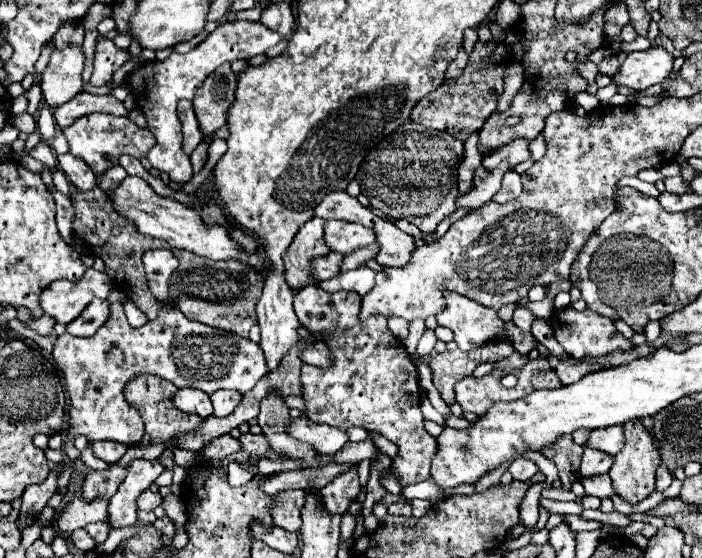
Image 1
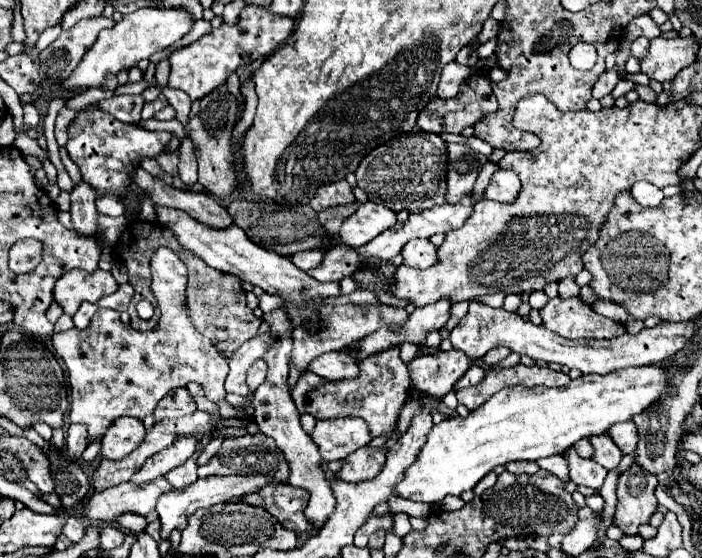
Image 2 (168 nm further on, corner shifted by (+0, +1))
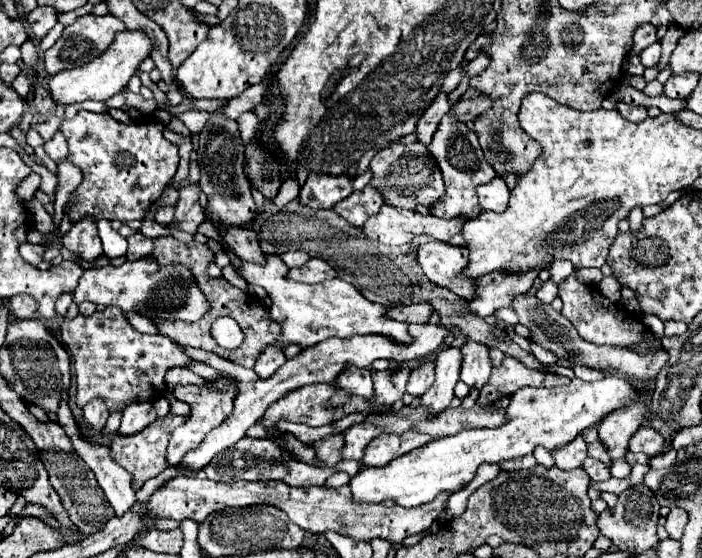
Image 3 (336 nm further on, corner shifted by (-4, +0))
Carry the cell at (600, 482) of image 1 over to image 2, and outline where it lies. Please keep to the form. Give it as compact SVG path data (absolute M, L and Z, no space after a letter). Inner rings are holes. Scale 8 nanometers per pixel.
M573 447L569 451L565 451L563 457L567 459L569 477L573 483L593 487L593 489L601 487L601 483L605 481L605 475L607 475L605 467L601 467L599 463L595 463L591 459L581 459Z

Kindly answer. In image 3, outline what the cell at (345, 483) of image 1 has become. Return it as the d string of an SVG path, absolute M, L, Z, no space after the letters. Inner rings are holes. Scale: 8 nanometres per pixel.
M411 430L401 434L401 436L397 436L397 434L381 434L375 440L371 440L369 446L365 448L365 456L363 456L361 464L369 466L369 468L385 466L391 460L395 460L397 456L403 456L403 454L411 452L413 448L419 448L421 444L427 444L429 440L431 440L431 436L411 432Z

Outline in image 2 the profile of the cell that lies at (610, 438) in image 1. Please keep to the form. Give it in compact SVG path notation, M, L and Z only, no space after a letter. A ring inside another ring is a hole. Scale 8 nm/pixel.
M629 421L629 423L615 423L615 425L609 429L609 435L611 435L611 439L615 441L615 445L617 445L623 453L633 453L635 447L637 447L637 441L639 441L637 427L635 427L633 421Z

